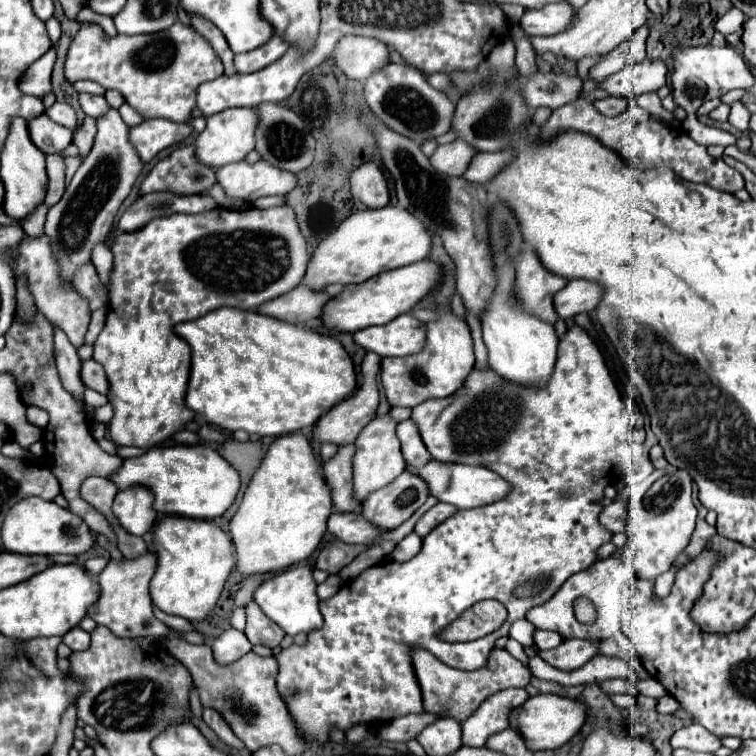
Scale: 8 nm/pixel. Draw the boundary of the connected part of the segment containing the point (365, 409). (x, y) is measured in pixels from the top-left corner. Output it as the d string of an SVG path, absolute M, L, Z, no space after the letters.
M367 353L363 357L363 365L361 365L361 371L363 371L363 383L361 387L351 395L347 397L345 401L341 401L339 405L335 405L331 411L327 411L315 425L313 429L313 439L317 443L335 443L335 445L349 445L349 443L355 443L355 437L359 435L361 427L375 415L377 411L377 405L379 405L379 389L377 389L377 383L375 383L375 375L377 375L377 369L379 369L379 363L381 363L381 357L379 355L373 355L373 353Z

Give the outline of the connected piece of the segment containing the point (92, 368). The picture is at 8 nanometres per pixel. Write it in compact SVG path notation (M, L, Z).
M93 359L83 361L81 379L83 379L85 387L89 387L89 389L93 389L93 391L97 391L101 395L109 395L109 381L105 377L103 367L97 361L93 361Z

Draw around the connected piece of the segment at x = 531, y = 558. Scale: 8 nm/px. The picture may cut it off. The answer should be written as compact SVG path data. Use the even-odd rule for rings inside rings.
M573 325L559 339L557 363L545 387L509 383L509 379L503 379L491 367L475 367L453 395L427 399L413 407L411 419L417 423L433 459L483 465L499 473L511 485L511 491L501 501L457 511L445 519L423 539L421 551L411 561L381 563L365 569L351 583L345 583L337 595L319 603L325 625L311 631L303 647L291 645L277 655L277 689L309 743L327 741L333 725L345 731L355 723L389 721L407 713L423 713L421 691L411 671L411 645L425 647L449 667L465 671L481 669L495 641L509 633L511 623L523 619L531 607L551 599L571 575L591 567L599 559L597 549L613 537L599 523L603 489L609 485L609 449L629 439L631 425L605 359L583 327ZM531 579L547 579L547 583L531 597L517 597L515 589L531 583ZM483 599L497 599L507 607L509 615L503 627L469 643L445 643L437 639L443 627Z

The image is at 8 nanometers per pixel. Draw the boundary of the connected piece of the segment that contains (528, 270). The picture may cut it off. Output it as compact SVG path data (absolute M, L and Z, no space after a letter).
M525 249L519 255L515 271L515 295L521 299L525 311L555 325L557 313L553 307L553 295L567 285L567 279L547 271L533 249Z

